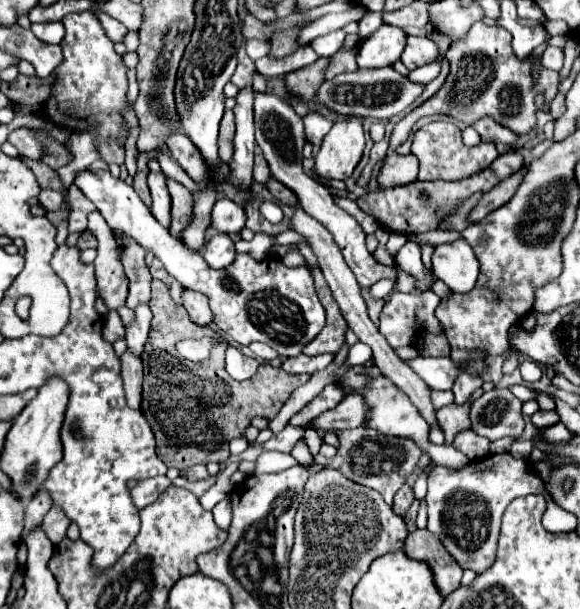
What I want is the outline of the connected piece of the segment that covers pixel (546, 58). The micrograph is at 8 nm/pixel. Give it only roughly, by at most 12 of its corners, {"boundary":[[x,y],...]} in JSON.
{"boundary":[[547,47],[541,63],[547,69],[561,71],[563,49]]}

